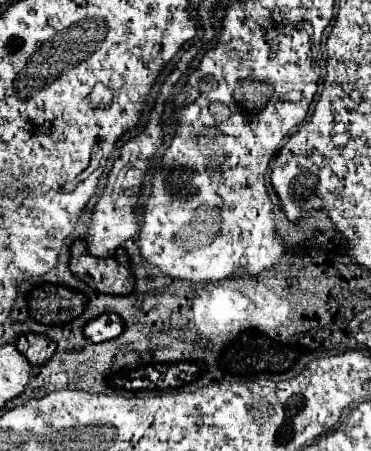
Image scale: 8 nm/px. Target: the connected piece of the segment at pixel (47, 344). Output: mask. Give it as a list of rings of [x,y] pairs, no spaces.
[[[27,333],[17,339],[17,349],[29,359],[31,365],[43,365],[53,357],[57,345],[47,335]]]

